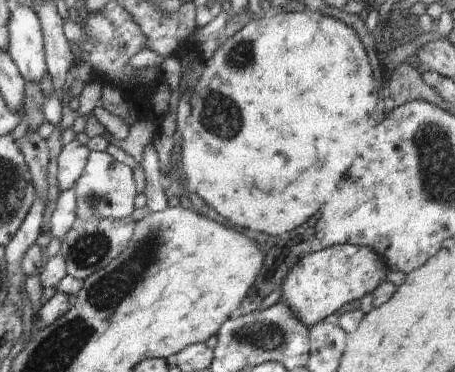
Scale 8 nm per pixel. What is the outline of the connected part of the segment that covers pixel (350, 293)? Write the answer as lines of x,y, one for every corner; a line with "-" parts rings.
337,244
303,255
284,279
279,302
285,302
307,327
311,327
339,311
343,305
375,291
375,288
385,281
387,272
385,259
372,247

